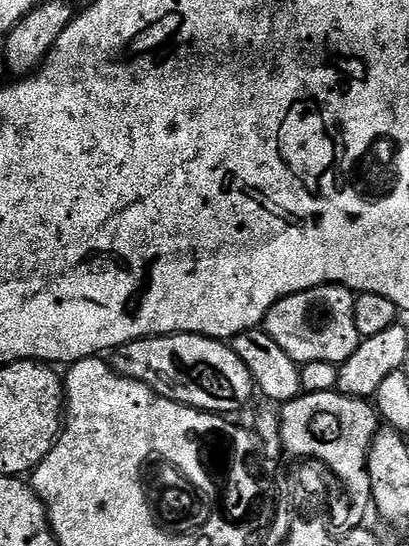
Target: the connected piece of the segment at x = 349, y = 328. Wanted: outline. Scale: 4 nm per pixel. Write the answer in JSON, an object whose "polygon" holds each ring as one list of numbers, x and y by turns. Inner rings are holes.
{"polygon":[[340,283,312,287,277,302,267,313,263,330,299,365,311,361,340,365,347,361,347,357,351,357,351,353,355,353,363,338,355,325,356,304,354,292]]}

